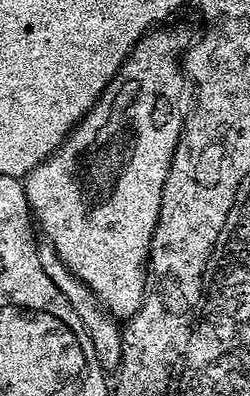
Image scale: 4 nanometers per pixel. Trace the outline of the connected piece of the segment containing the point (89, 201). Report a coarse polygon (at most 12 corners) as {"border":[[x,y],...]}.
{"border":[[142,36],[23,180],[61,262],[143,305],[183,133],[177,39]]}

